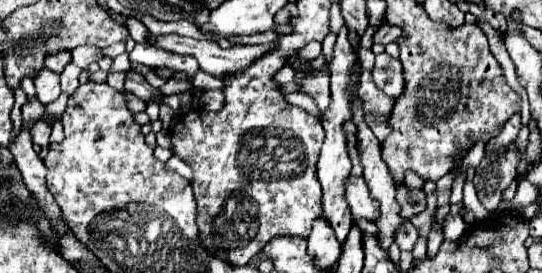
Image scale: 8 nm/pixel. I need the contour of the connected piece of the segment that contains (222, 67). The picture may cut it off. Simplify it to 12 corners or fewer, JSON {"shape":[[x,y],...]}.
{"shape":[[179,34],[149,42],[167,52],[195,56],[217,78],[243,72],[277,42],[231,46]]}

